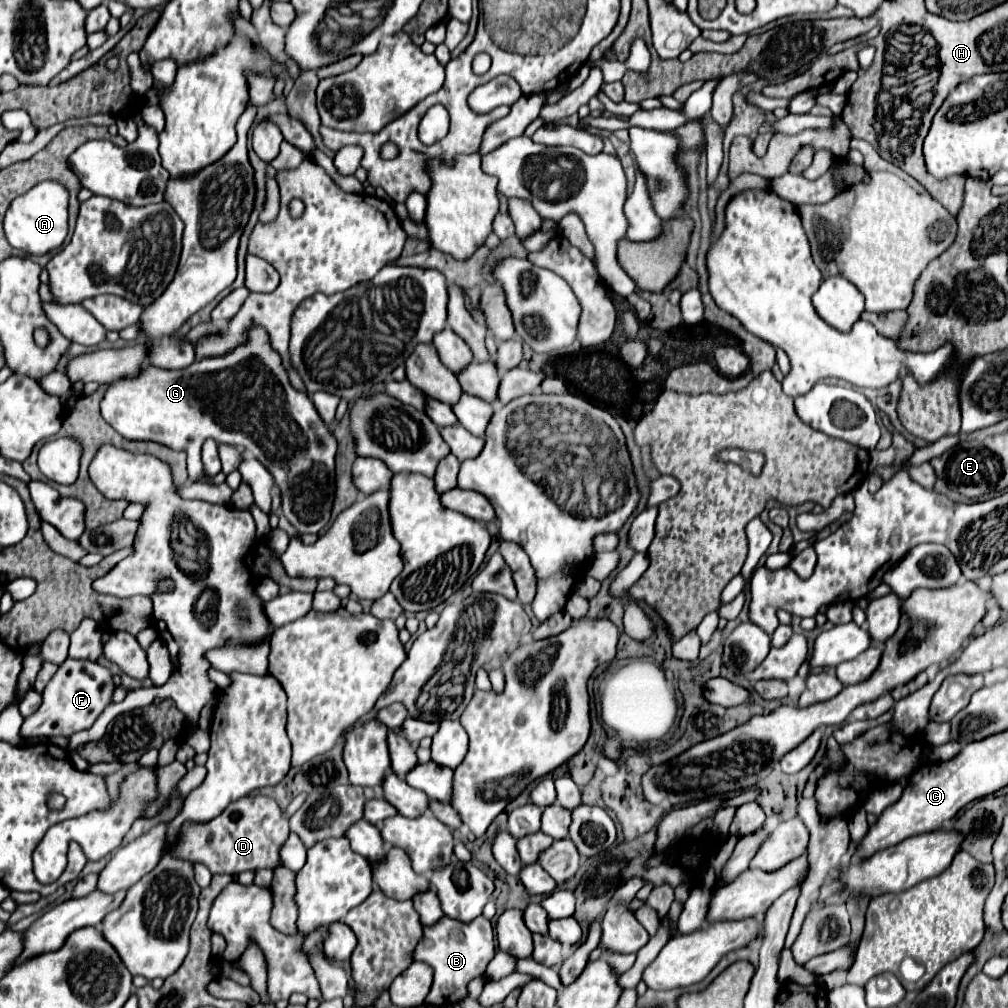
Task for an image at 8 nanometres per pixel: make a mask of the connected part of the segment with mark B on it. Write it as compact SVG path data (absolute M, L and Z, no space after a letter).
M483 915L473 919L471 923L457 923L457 919L443 917L433 927L425 927L423 931L425 935L417 945L415 961L431 965L435 971L435 981L425 1003L433 1007L443 1007L445 1003L459 1003L467 995L469 979L483 975L487 963L495 955L491 921L487 921Z

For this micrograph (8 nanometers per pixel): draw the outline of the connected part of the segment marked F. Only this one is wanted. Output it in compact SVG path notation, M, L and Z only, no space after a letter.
M65 659L65 663L59 665L53 679L43 689L43 705L31 715L23 719L21 725L21 739L33 739L33 737L71 737L77 731L83 731L93 725L97 715L109 705L111 693L115 685L111 679L111 673L93 661L79 661L79 659Z

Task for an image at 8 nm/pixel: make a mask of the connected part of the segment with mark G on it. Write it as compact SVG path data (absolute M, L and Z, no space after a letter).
M261 325L249 327L245 343L237 345L229 353L205 357L179 371L167 371L149 365L139 373L137 379L121 379L111 383L101 401L101 415L119 435L129 441L155 441L171 449L187 451L189 471L193 469L193 461L199 461L201 445L209 437L217 443L243 447L273 475L283 497L283 515L301 535L319 533L331 519L331 507L335 499L333 471L337 439L335 435L331 435L327 425L321 423L321 417L317 415L317 409L313 407L309 395L297 391L289 383L281 355L273 351L269 333Z

